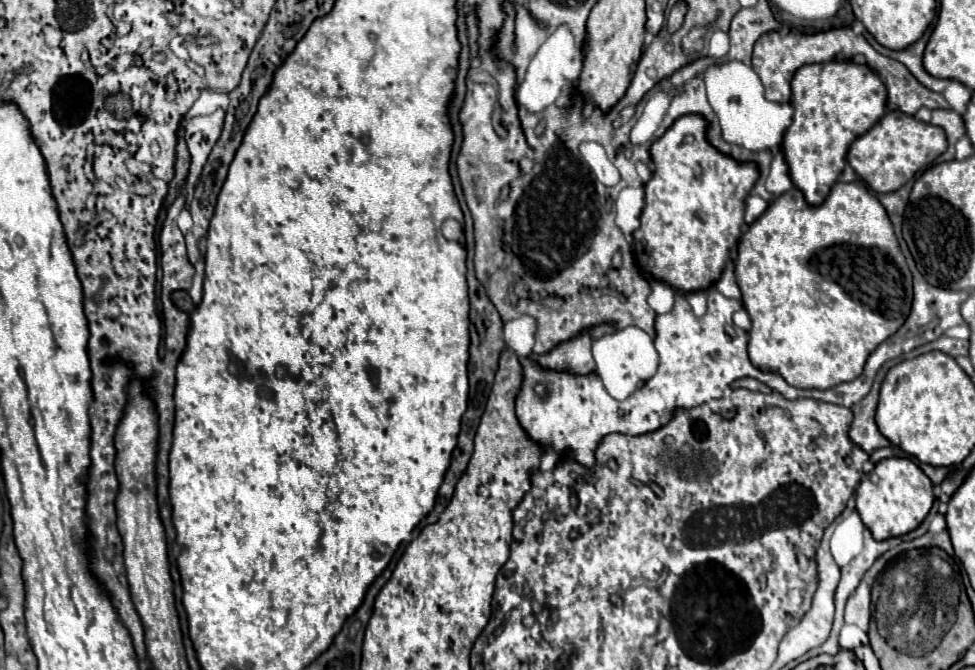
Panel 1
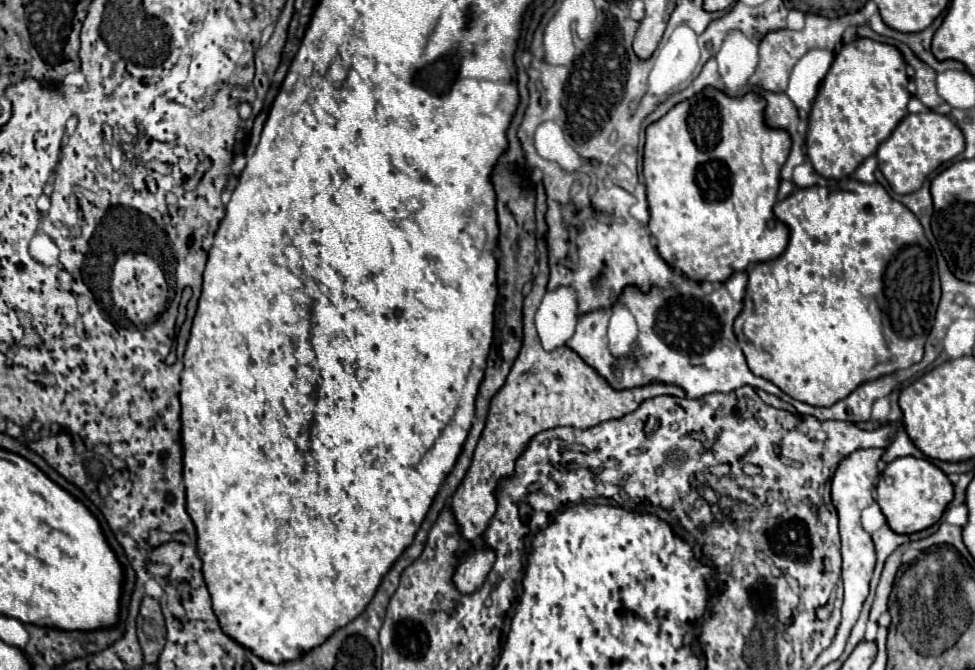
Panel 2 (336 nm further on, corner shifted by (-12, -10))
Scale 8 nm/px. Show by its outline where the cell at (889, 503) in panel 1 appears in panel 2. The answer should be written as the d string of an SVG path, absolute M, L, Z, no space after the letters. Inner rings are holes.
M903 456L895 458L879 476L877 504L887 518L887 524L897 534L913 534L933 526L947 504L953 500L953 484L949 478L925 458Z

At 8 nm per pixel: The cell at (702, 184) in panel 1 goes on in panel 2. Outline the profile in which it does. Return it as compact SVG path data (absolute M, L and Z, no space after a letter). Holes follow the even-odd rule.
M705 88L701 94L677 104L673 110L669 110L661 120L651 124L647 128L647 140L645 140L645 154L643 154L643 176L647 186L647 202L649 202L649 230L653 238L657 240L655 246L661 254L661 258L673 268L683 272L687 278L695 282L711 282L711 284L723 284L733 272L743 272L747 266L759 264L763 260L777 258L783 248L787 246L787 226L781 220L775 220L773 206L777 202L777 188L779 188L779 172L787 160L791 148L791 138L787 132L775 132L773 128L767 128L763 124L763 98L755 94L745 94L743 98L729 98L727 94Z

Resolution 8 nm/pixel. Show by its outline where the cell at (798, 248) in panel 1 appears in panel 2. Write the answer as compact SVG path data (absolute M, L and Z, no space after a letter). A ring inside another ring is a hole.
M847 178L839 184L829 184L829 186L823 184L823 186L795 190L783 202L777 202L773 212L789 228L789 244L779 258L755 264L749 270L749 286L747 286L747 294L743 300L745 306L733 326L739 346L743 348L743 354L747 358L749 370L755 376L771 380L775 386L779 386L785 394L789 394L795 400L807 402L811 406L833 406L835 402L847 398L859 384L877 380L881 376L909 368L911 364L917 364L923 358L923 344L933 326L935 310L937 310L937 304L941 298L937 268L929 254L929 242L923 234L923 228L921 228L917 216L909 208L905 208L901 202L893 200L881 184L877 184L877 182L863 184L853 178Z

